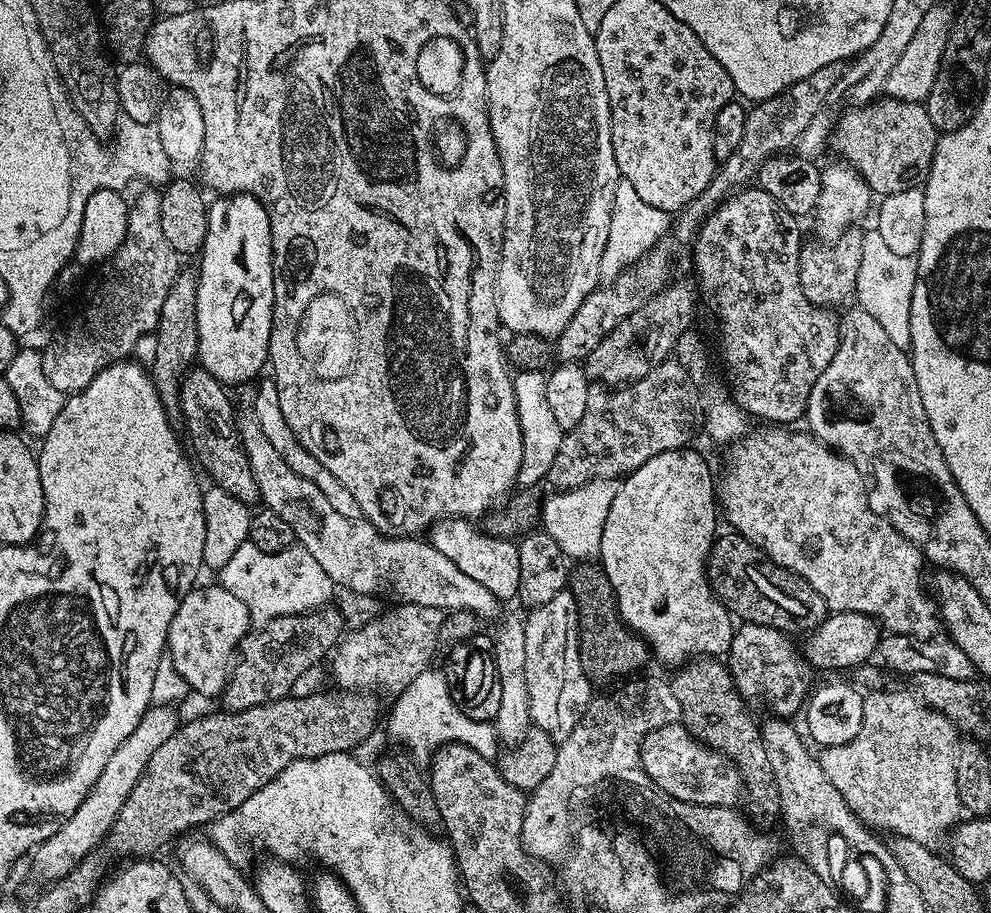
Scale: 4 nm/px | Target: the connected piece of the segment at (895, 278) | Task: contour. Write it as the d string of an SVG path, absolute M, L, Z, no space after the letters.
M875 230L864 232L862 238L862 262L858 266L854 300L859 307L871 314L890 337L894 346L911 349L910 342L910 302L914 302L914 282L916 281L916 256L897 254L886 246L882 234Z

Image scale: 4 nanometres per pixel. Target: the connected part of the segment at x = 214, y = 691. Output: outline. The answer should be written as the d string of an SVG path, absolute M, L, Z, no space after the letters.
M213 586L213 588L200 587L193 587L192 591L185 592L181 596L178 610L170 622L166 652L172 664L178 670L178 674L188 683L188 687L193 693L196 691L201 692L204 696L219 697L228 682L234 657L237 655L244 637L249 635L254 621L250 618L246 602L242 602L242 598L234 598L234 594L230 594L230 590L219 586Z

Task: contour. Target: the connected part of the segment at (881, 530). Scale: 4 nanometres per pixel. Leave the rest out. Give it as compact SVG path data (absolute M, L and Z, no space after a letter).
M760 426L757 432L756 429L749 431L747 436L743 436L742 439L735 441L731 445L732 461L728 464L728 473L721 480L719 477L718 480L718 504L722 509L723 519L725 516L736 527L733 529L739 535L745 536L746 539L752 541L768 559L774 561L775 564L781 564L786 570L798 574L806 582L810 582L810 586L814 586L814 590L818 590L818 594L822 594L822 598L832 612L866 614L875 618L889 633L914 636L918 640L931 640L933 636L941 631L942 621L935 599L930 598L929 593L926 591L926 576L924 580L926 557L921 545L905 540L903 534L890 521L878 514L874 514L874 510L868 501L869 481L860 473L858 466L854 466L854 462L850 462L847 458L841 456L839 452L827 448L811 432L807 430L801 430L801 432L792 431L796 430L788 426Z

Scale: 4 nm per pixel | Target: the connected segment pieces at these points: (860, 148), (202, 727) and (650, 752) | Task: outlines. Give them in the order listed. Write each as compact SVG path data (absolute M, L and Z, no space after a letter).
M877 98L871 104L847 109L839 117L830 148L868 183L873 194L883 198L923 185L932 169L937 139L936 127L923 103Z
M368 690L331 691L312 692L309 696L289 694L282 700L241 712L219 710L220 712L212 712L209 716L200 716L189 724L181 723L176 732L154 750L142 778L135 784L119 811L119 818L105 836L105 849L108 848L112 855L122 858L121 860L151 857L187 828L211 825L225 812L232 812L242 806L242 802L246 802L250 794L282 774L286 766L299 760L356 750L363 740L371 738L372 731L380 720L380 704Z
M677 722L667 724L666 726L658 726L658 730L654 730L650 734L646 734L644 745L640 751L640 761L646 770L646 774L658 785L662 790L666 790L666 794L670 794L674 798L678 798L682 802L690 802L691 804L706 804L715 802L719 807L731 808L737 802L736 788L738 792L738 784L735 779L732 780L700 780L700 752L702 753L702 745L695 736L688 733L683 723Z

